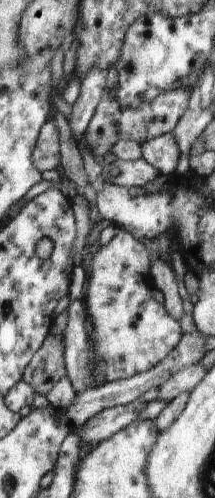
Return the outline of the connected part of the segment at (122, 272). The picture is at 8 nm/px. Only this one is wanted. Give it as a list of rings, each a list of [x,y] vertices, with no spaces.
[[[122,227],[107,245],[102,246],[94,254],[84,299],[88,321],[93,325],[89,329],[89,337],[94,341],[94,351],[100,359],[94,368],[93,381],[95,376],[99,375],[104,377],[106,383],[144,373],[160,363],[178,345],[182,337],[179,321],[168,315],[165,304],[159,304],[152,297],[153,277],[150,273],[150,256],[147,247]]]

